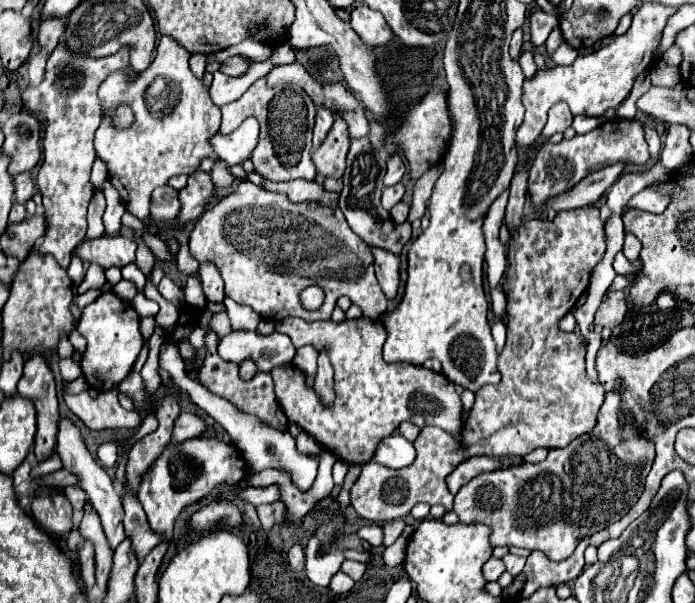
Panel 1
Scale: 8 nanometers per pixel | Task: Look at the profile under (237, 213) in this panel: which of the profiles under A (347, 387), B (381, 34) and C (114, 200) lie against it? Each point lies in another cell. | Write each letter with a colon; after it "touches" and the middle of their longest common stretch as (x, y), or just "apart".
A: touches (302, 319)
B: apart
C: apart

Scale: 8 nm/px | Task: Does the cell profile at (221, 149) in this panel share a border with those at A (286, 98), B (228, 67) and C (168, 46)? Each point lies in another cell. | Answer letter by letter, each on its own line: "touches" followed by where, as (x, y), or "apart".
A: touches (239, 126)
B: apart
C: touches (211, 146)

